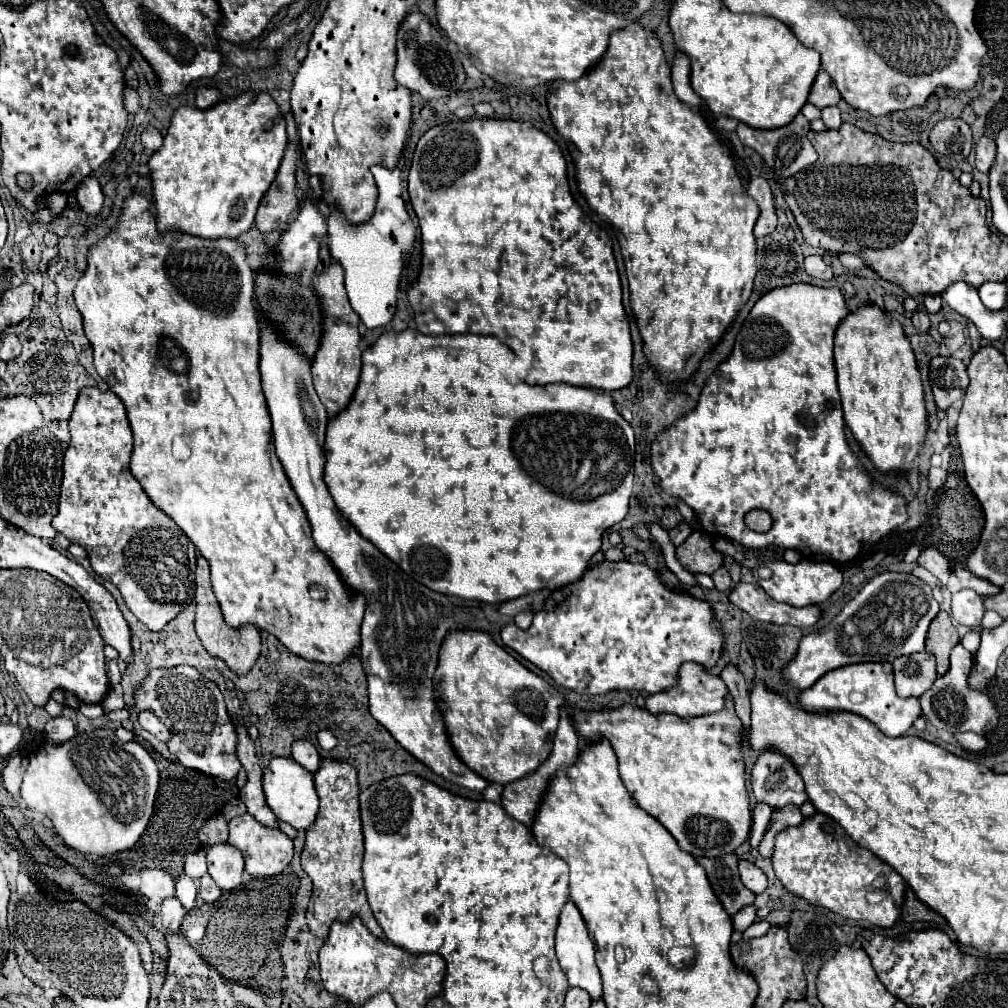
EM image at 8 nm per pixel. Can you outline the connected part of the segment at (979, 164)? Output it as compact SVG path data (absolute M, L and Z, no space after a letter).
M982 137L976 147L976 169L980 173L988 173L990 165L994 165L994 157L996 157L994 141L988 137Z

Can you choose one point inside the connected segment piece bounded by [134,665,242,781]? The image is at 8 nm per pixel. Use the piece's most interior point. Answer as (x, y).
(203, 738)

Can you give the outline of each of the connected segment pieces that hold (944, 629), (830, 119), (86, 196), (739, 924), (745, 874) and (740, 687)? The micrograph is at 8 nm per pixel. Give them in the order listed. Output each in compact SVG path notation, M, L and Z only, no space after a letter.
M940 611L934 617L926 637L926 651L936 657L938 675L946 675L950 667L950 651L956 643L958 643L958 631L952 625L950 615L946 611Z
M826 107L822 109L822 121L828 129L838 129L842 125L842 119L840 119L840 109L838 107Z
M96 177L84 179L78 185L78 189L74 191L74 195L76 195L82 211L86 211L88 215L100 215L104 195L102 195L102 189L100 189L100 183L96 181Z
M750 905L750 909L746 909L746 911L742 911L742 913L736 913L736 915L732 917L732 921L734 921L734 929L746 931L746 929L756 921L756 907Z
M740 861L740 879L752 893L762 893L766 889L766 875L750 861Z
M726 665L722 669L720 677L724 679L728 691L734 697L736 713L738 713L742 725L748 729L750 727L750 695L748 695L748 687L746 687L746 681L744 681L742 671L736 665Z

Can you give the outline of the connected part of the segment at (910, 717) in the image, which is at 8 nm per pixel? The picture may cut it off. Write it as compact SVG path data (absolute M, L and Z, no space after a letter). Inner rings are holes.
M858 663L846 665L842 669L826 673L810 689L804 689L800 695L802 709L806 711L852 711L868 721L872 721L888 737L906 735L912 723L922 715L918 699L902 699L894 691L894 675L890 663ZM854 693L860 693L864 699L854 699Z

